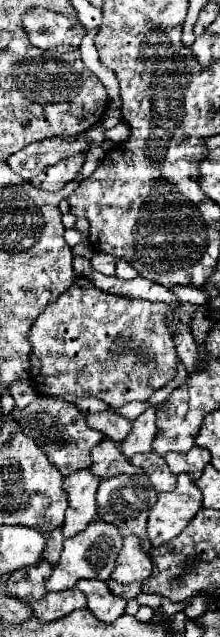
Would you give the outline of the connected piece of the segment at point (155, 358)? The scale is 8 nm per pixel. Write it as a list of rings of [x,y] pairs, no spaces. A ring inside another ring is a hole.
[[[77,277],[73,285],[49,303],[41,317],[37,317],[31,333],[31,381],[39,395],[61,397],[63,401],[77,401],[83,397],[97,397],[109,407],[117,409],[129,401],[147,401],[157,389],[167,385],[177,375],[177,347],[169,319],[177,319],[181,325],[191,327],[193,313],[199,305],[183,303],[177,309],[163,301],[129,299],[105,293],[93,285],[87,277]]]

